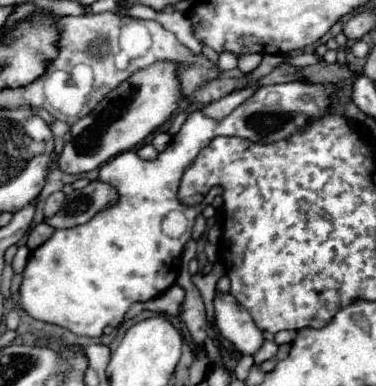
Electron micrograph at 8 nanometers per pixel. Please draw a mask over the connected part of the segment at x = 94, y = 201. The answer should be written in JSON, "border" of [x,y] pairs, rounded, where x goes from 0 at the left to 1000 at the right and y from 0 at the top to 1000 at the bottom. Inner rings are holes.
{"border":[[[253,466],[237,482],[184,503],[168,539],[146,560],[120,565],[120,580],[130,580],[136,591],[194,591],[194,585],[226,580],[263,544],[285,539],[306,518],[311,518],[306,487]]]}

